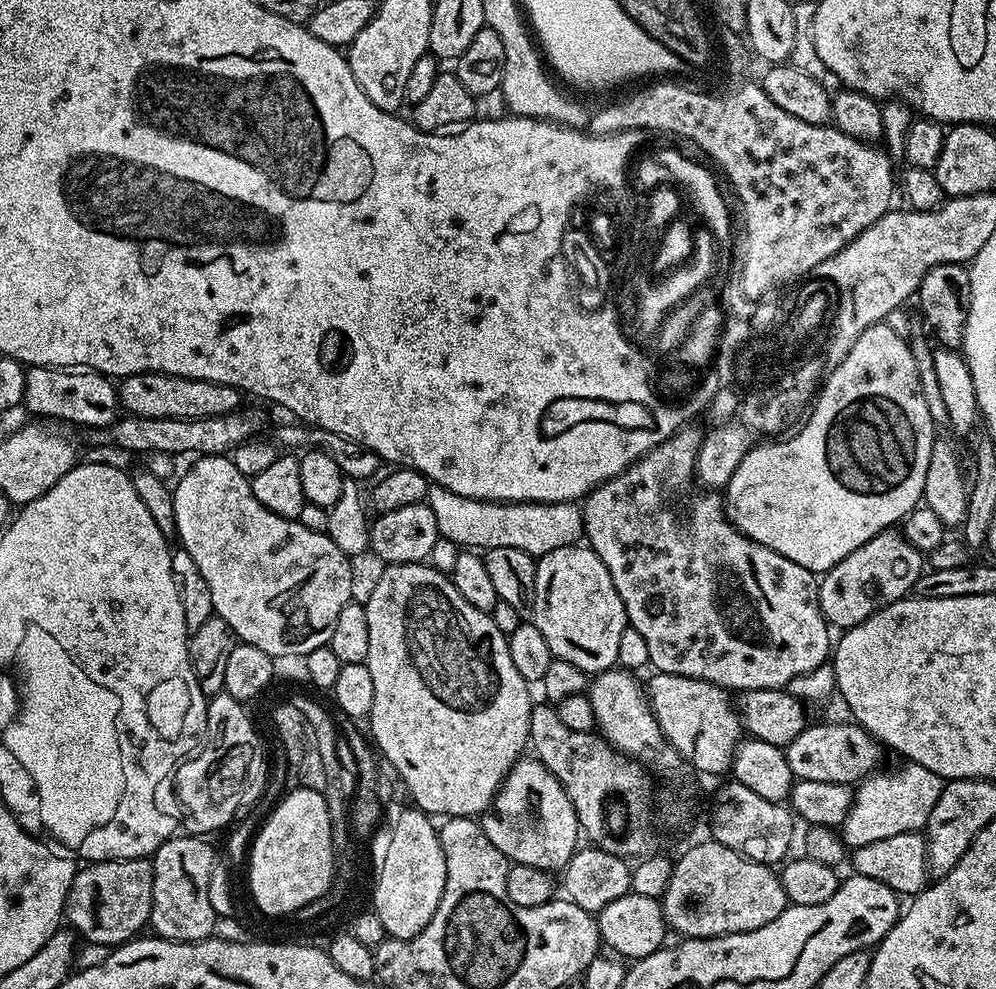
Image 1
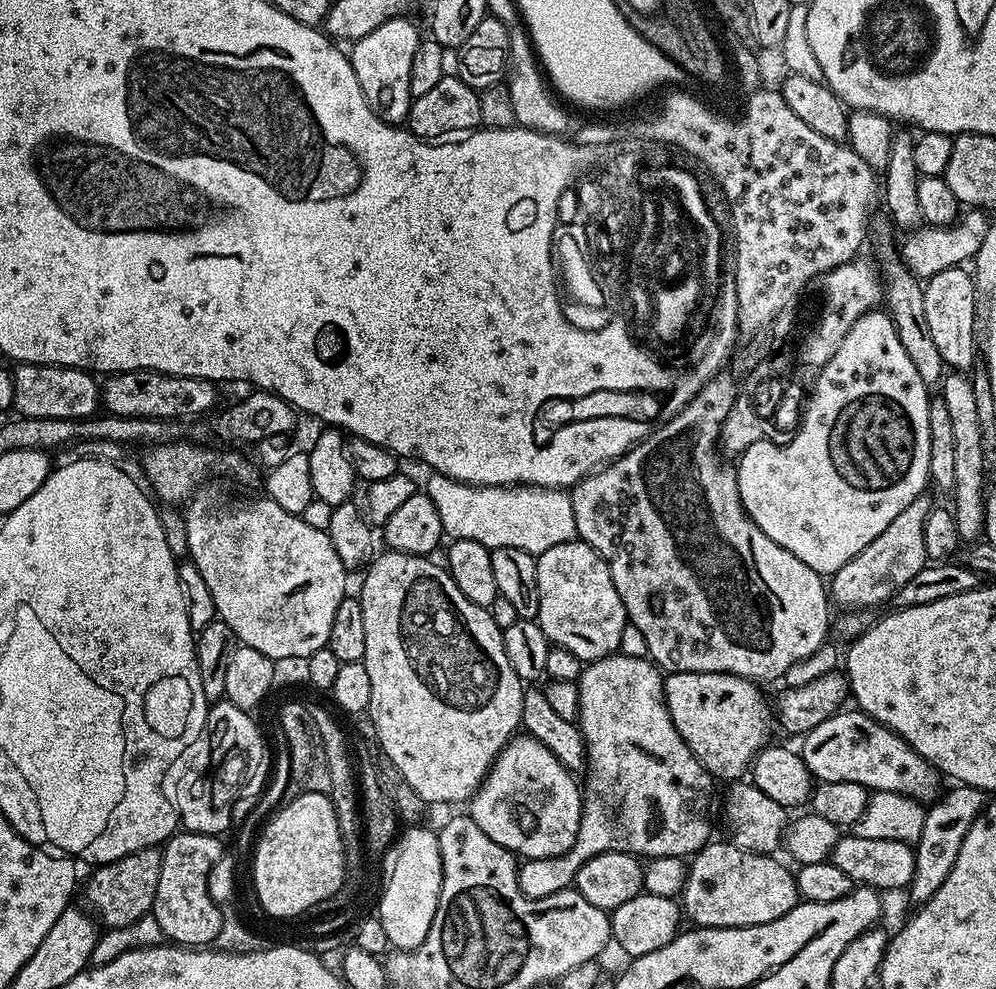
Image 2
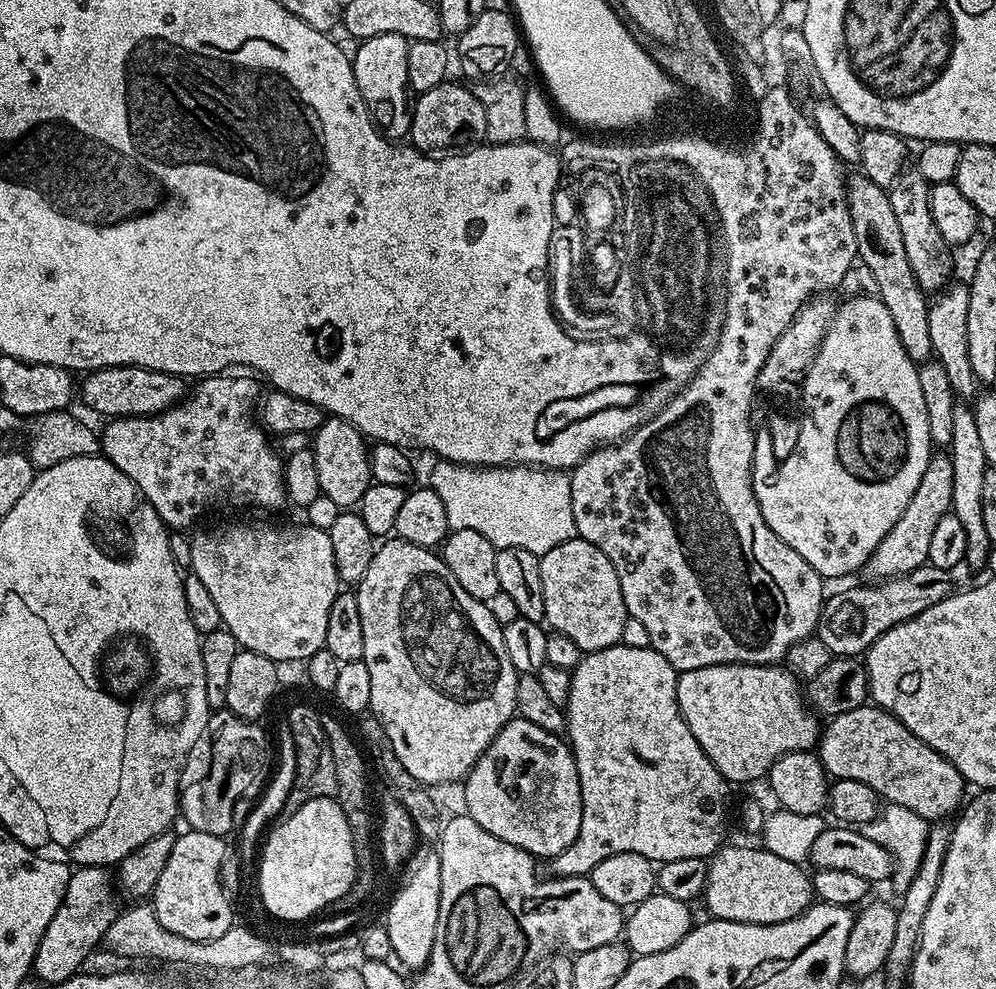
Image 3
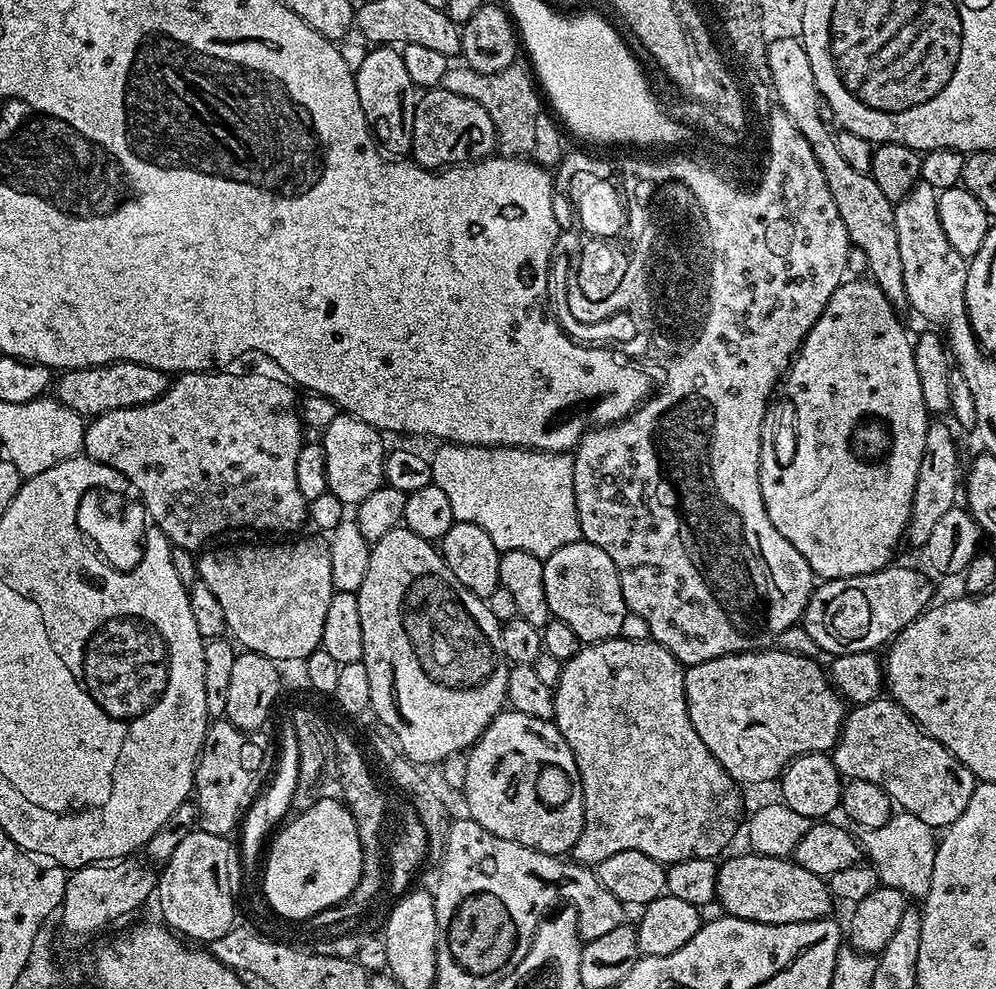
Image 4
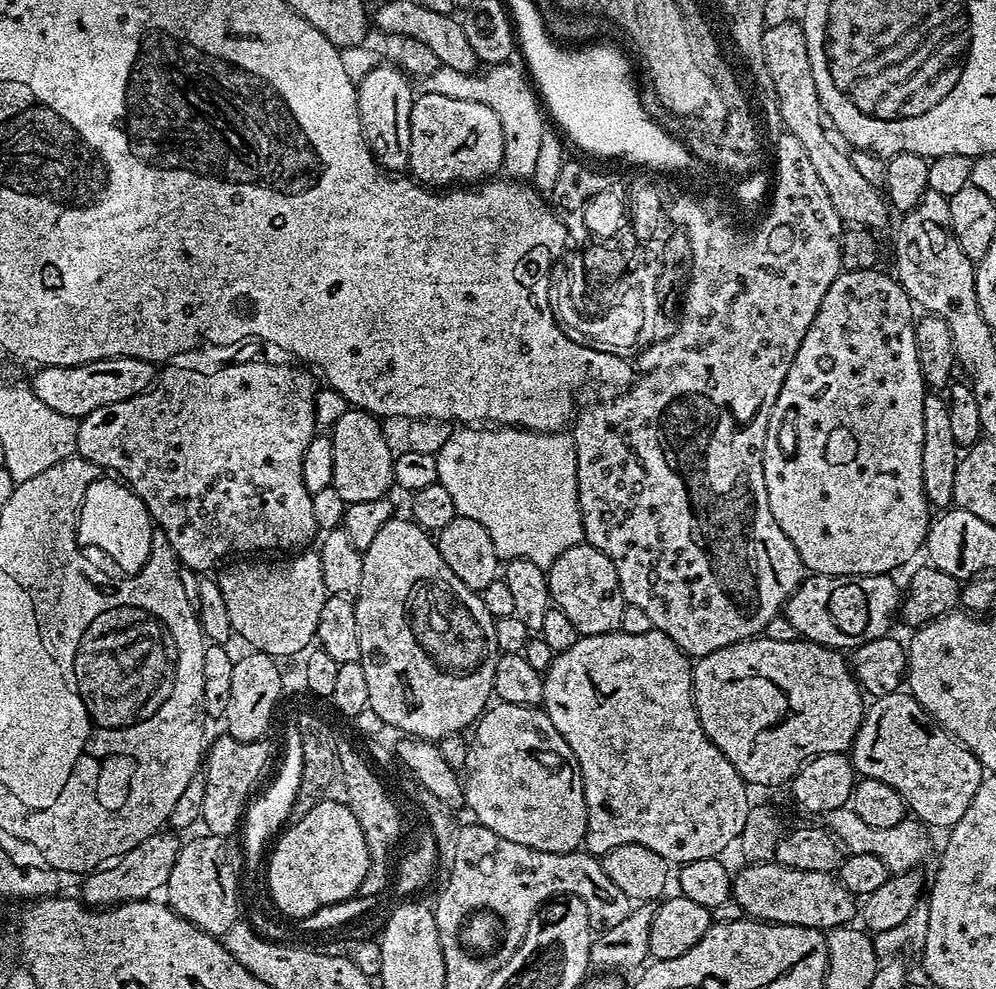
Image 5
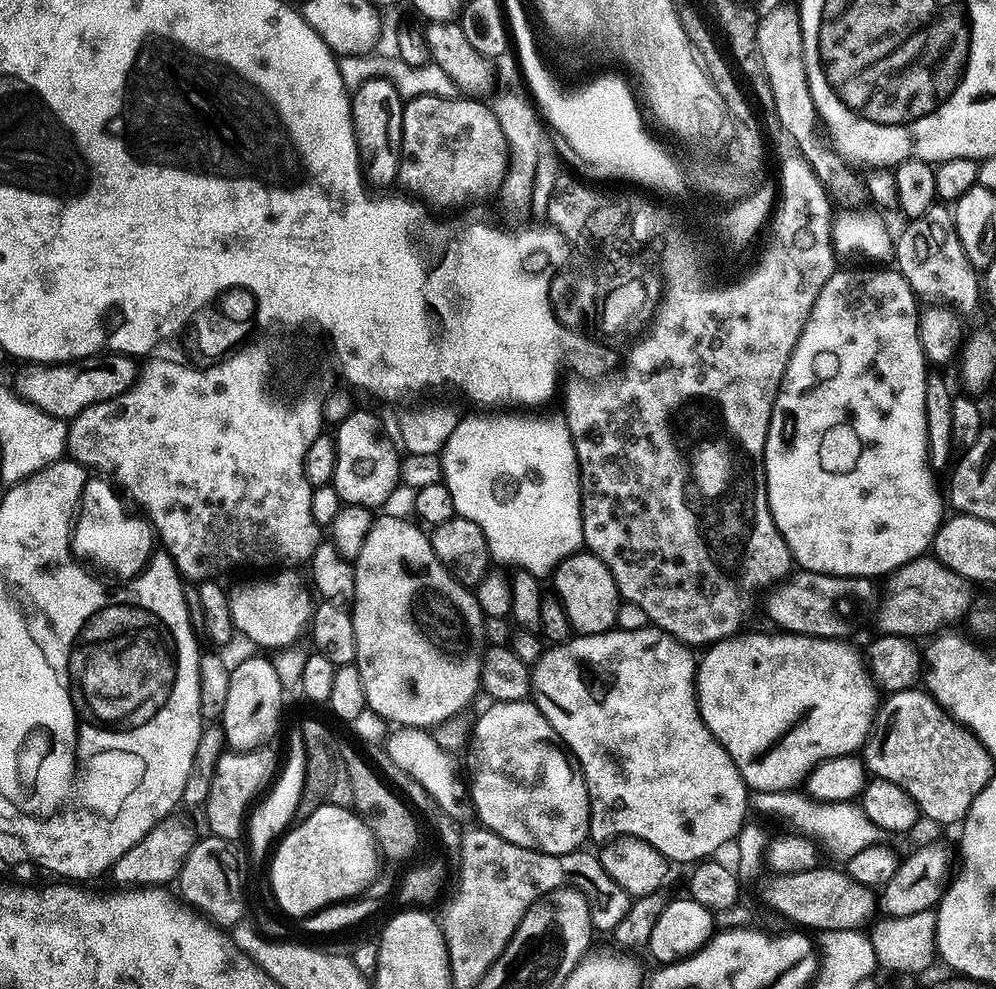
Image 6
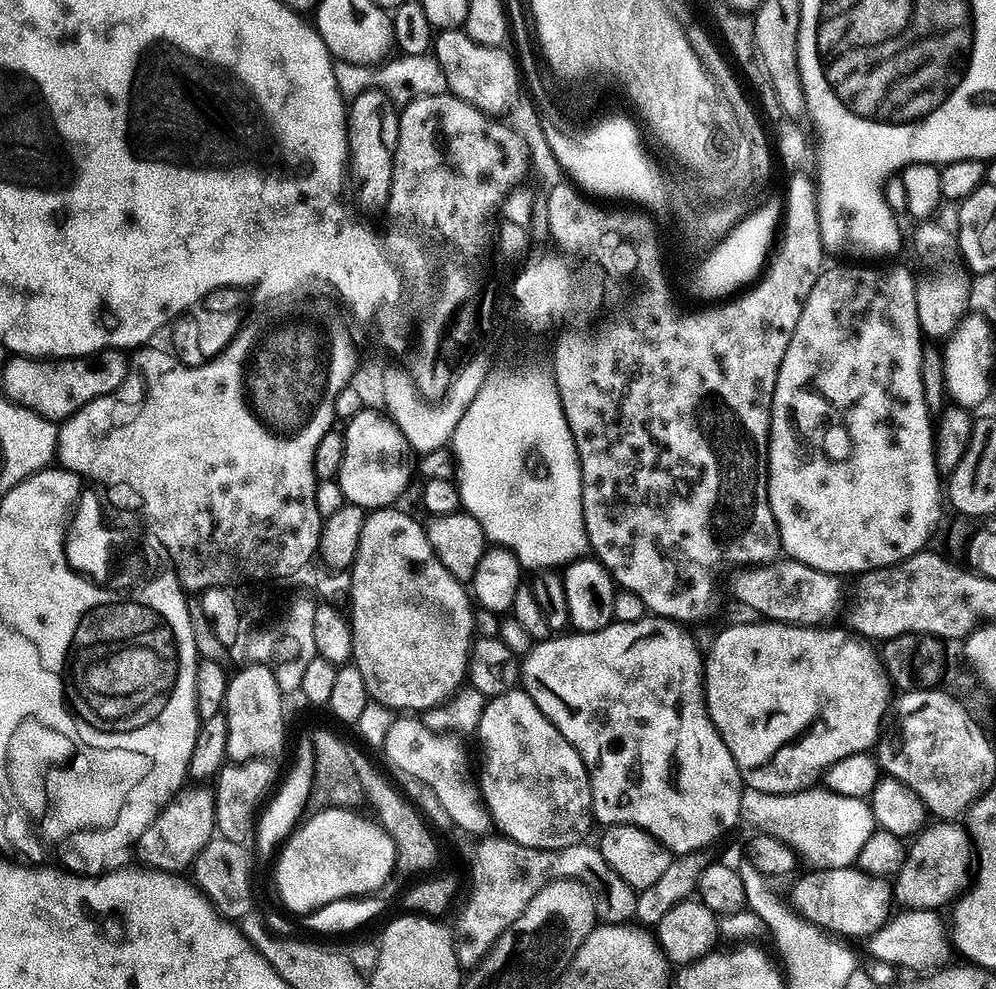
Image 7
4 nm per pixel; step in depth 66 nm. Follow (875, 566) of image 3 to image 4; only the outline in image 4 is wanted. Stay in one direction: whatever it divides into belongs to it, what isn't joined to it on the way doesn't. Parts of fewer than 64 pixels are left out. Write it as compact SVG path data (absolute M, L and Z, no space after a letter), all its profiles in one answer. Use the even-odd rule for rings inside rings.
M936 418L929 423L926 430L926 446L922 450L922 466L918 466L918 482L914 486L914 498L912 499L912 513L908 519L908 530L906 533L907 543L914 547L923 549L927 545L930 534L934 534L934 526L945 514L950 514L952 508L957 507L957 498L962 492L962 466L960 470L960 448L956 445L956 436L943 424L943 419Z

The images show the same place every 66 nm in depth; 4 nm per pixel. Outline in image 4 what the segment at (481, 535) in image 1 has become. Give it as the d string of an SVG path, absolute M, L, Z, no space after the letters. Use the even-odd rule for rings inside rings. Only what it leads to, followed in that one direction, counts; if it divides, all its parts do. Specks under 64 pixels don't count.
M441 443L436 457L431 457L432 483L436 484L454 509L456 521L473 522L480 512L480 526L490 534L494 546L509 552L526 550L546 558L562 546L581 539L580 519L574 498L574 462L568 452L539 452L536 448L519 446L481 446L479 444ZM476 480L480 480L480 496L476 496Z

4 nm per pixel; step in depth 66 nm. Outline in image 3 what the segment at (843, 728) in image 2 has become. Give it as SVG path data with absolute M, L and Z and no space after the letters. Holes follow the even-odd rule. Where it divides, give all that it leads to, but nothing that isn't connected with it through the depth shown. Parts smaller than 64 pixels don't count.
M865 706L831 717L820 733L818 755L829 777L866 782L888 804L906 806L929 822L943 821L966 800L966 781L956 767L884 708Z

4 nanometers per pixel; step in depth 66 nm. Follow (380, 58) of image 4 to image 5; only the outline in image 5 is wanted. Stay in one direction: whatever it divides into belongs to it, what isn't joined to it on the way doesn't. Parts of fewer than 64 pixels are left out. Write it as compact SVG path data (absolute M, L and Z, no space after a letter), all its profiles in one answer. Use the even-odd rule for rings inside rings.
M381 62L356 84L360 129L377 165L388 174L399 173L408 162L408 153L402 143L402 108L400 112L400 104L407 105L410 100L405 80L408 81L399 67L391 68L387 62Z

